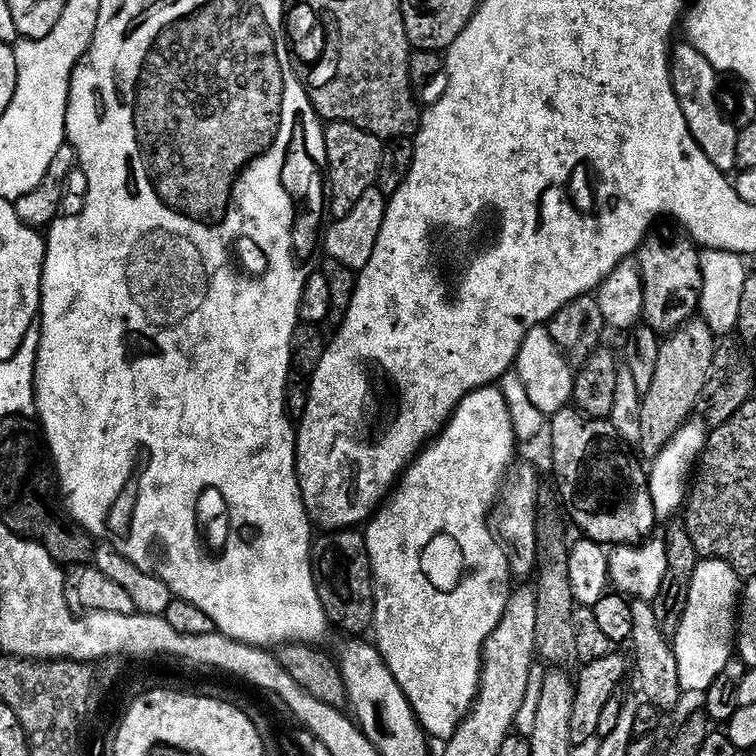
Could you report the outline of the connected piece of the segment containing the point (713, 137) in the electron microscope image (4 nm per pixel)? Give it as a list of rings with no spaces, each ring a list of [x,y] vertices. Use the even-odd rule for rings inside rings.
[[[691,42],[677,43],[670,52],[672,69],[672,85],[676,88],[676,96],[680,99],[682,114],[688,123],[690,134],[698,142],[698,146],[721,170],[736,168],[738,162],[738,134],[740,128],[728,121],[724,108],[720,105],[720,84],[716,81],[718,69],[709,62],[707,57],[695,48]]]

